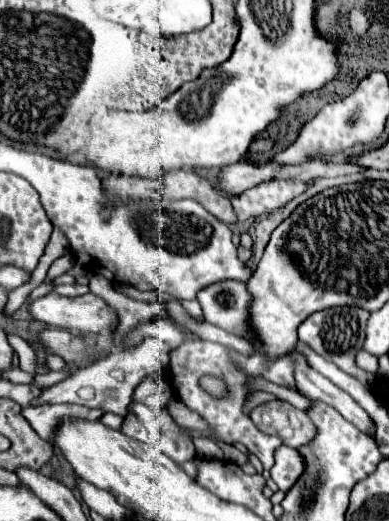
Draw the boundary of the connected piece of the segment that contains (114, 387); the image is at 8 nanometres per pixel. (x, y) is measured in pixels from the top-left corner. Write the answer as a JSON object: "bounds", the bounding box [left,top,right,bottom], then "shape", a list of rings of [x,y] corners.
{"bounds":[34,337,172,417],"shape":[[[146,337],[142,339],[142,343],[138,343],[138,347],[128,347],[126,351],[104,355],[92,365],[74,371],[74,375],[70,375],[68,379],[44,389],[34,403],[78,403],[78,405],[96,407],[124,417],[132,403],[134,387],[146,375],[166,371],[166,367],[170,367],[170,353],[172,349],[168,343],[156,337]]]}

